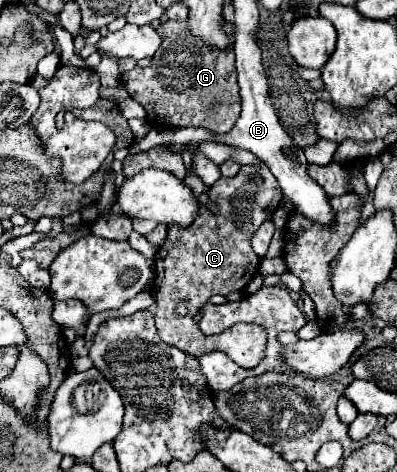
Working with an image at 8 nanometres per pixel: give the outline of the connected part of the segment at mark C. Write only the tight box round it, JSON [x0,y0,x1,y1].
[155,161,283,367]

